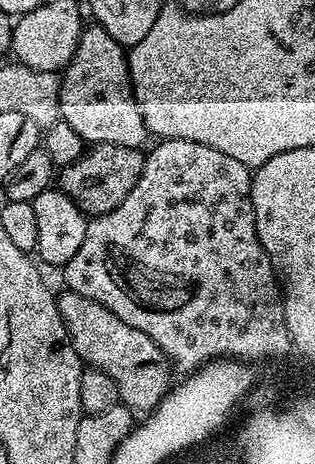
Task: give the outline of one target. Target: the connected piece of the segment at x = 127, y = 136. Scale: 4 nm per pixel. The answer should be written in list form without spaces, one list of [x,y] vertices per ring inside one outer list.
[[[98,23],[90,24],[86,24],[82,28],[81,38],[75,47],[75,55],[60,78],[60,120],[65,121],[67,127],[71,127],[71,131],[75,131],[75,135],[81,137],[82,142],[92,143],[93,145],[115,143],[119,147],[141,149],[144,146],[145,137],[147,138],[147,130],[137,101],[133,98],[133,83],[129,79],[129,58],[126,46],[116,42],[103,26]]]

